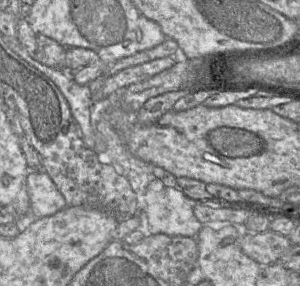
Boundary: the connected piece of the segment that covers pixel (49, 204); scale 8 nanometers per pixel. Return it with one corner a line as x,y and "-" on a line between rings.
29,171
26,185
33,218
52,216
67,207
65,198
45,171

